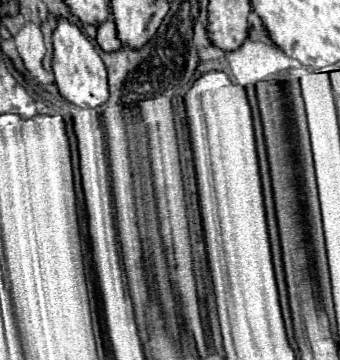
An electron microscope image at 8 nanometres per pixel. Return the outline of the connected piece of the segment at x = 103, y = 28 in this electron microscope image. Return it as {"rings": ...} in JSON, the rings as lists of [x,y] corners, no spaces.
{"rings":[[[106,20],[98,26],[98,32],[96,32],[96,42],[98,46],[104,50],[104,52],[114,52],[116,48],[120,48],[120,40],[116,38],[116,26],[112,20]]]}

